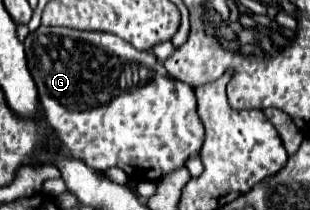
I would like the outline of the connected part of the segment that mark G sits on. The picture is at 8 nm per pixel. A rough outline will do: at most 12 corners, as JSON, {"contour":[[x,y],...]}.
{"contour":[[105,31],[23,41],[45,119],[95,169],[197,155],[195,93]]}

